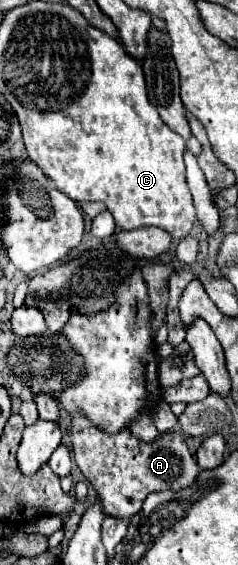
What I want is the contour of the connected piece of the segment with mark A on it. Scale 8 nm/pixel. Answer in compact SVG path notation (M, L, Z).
M79 410L71 414L71 444L79 470L93 484L103 510L115 518L129 518L137 514L145 498L153 492L179 492L181 488L187 488L193 484L199 470L183 434L167 432L161 440L145 444L137 440L127 428L121 428L115 434L107 434L91 420L87 420L87 416L83 416Z

